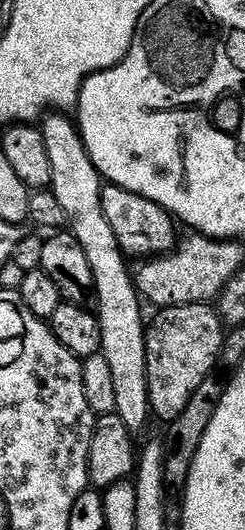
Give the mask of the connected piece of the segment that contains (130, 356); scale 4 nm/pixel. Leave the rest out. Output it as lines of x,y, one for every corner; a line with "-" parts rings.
49,113
40,120
39,126
43,133
43,145
47,145
47,157
51,161
51,181
48,190
53,192
55,201
63,209
67,220
68,234
83,245
83,253
87,253
87,261
91,265
91,277
95,277
95,310
99,321
99,341
101,342
100,355
107,357
111,382
115,392
115,405
113,411
127,429
140,433
145,427
145,422
151,419
149,398
147,397
147,357
145,356
145,328
146,320
141,320
141,306
143,300
137,294
137,286
133,283
131,267
128,267
126,256
121,246
115,241
115,233
111,233
111,225
107,225
107,217
103,217
101,204
101,188
103,180
101,174
95,169
91,157
77,132
74,120
65,113

